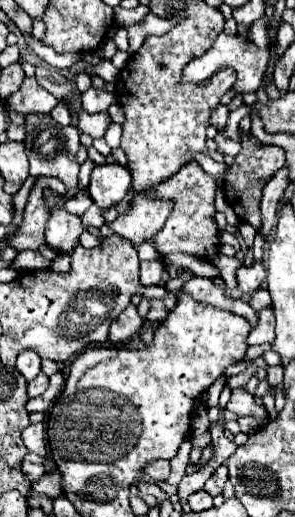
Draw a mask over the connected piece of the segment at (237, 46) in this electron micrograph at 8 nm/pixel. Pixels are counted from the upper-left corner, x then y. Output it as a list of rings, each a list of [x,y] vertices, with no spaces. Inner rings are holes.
[[[221,34],[217,36],[215,44],[209,48],[207,54],[199,56],[199,58],[193,58],[185,68],[183,68],[183,76],[181,76],[181,82],[199,82],[199,80],[205,80],[209,76],[213,76],[217,70],[225,68],[225,66],[231,66],[235,72],[237,72],[237,82],[233,84],[233,88],[239,92],[239,94],[245,94],[245,92],[255,92],[261,84],[261,78],[263,78],[263,72],[267,68],[267,62],[269,62],[269,50],[263,50],[263,48],[257,48],[257,46],[247,46],[241,36],[229,36],[229,34]]]

